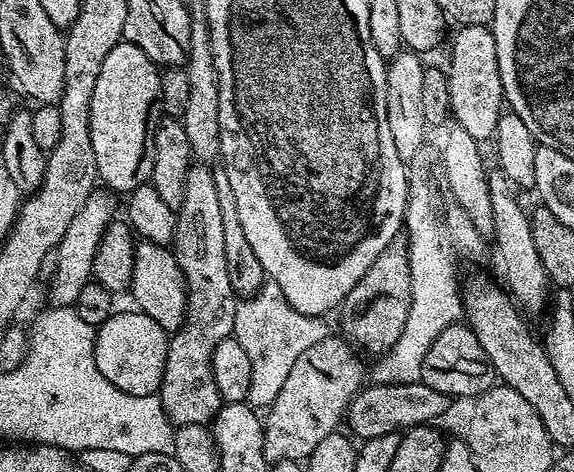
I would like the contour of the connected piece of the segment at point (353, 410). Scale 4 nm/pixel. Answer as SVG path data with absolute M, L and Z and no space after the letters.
M423 381L399 384L372 383L361 388L350 402L347 409L347 426L354 437L362 441L369 438L383 437L385 433L404 432L417 425L434 423L437 418L445 415L451 404L452 397L441 394Z

